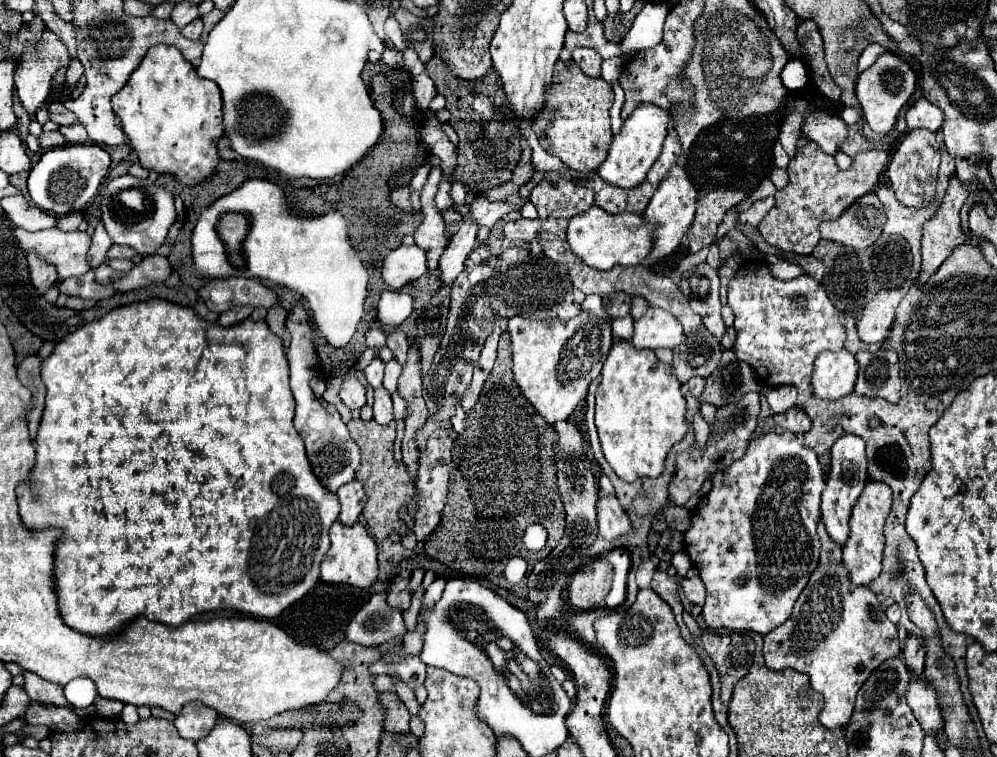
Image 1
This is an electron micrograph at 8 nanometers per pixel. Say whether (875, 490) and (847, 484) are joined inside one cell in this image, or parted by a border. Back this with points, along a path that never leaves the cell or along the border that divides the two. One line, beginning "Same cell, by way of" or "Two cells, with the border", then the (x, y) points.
Two cells, with the border (842, 548), (850, 534), (849, 520), (852, 507), (857, 503), (858, 497), (862, 494), (869, 478)

